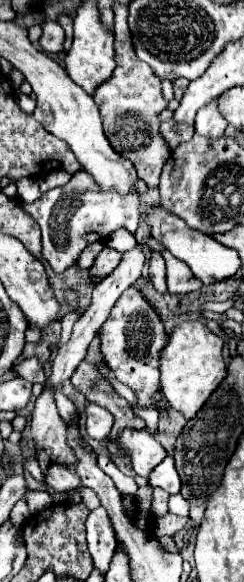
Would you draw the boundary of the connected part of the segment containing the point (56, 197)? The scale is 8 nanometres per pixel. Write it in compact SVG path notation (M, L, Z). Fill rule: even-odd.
M80 171L72 175L72 179L66 185L42 193L42 197L34 203L20 201L20 207L38 221L42 229L42 257L58 273L74 265L82 255L84 247L92 243L104 243L116 229L126 229L130 233L136 233L140 223L138 193L122 195L114 189L102 191L88 171ZM82 233L90 233L90 237L76 237Z

